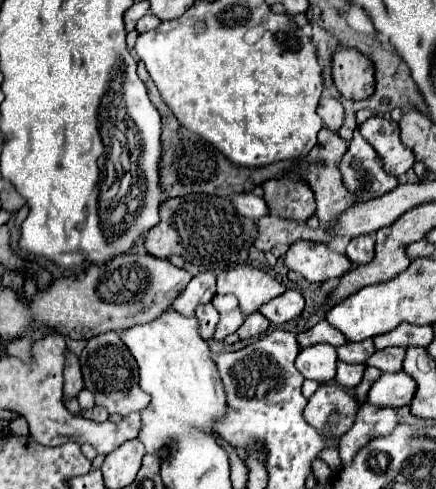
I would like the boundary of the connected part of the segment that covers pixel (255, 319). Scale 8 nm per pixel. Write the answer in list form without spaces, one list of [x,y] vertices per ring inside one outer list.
[[[255,312],[255,314],[251,314],[251,316],[245,318],[245,322],[241,324],[241,328],[239,328],[235,334],[231,334],[231,336],[225,338],[225,344],[235,344],[235,342],[239,342],[239,340],[255,338],[255,336],[263,334],[267,328],[269,328],[269,320],[267,320],[263,314]]]

